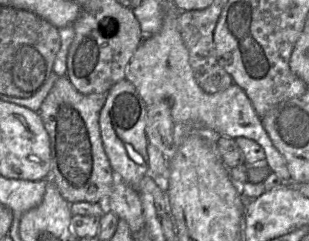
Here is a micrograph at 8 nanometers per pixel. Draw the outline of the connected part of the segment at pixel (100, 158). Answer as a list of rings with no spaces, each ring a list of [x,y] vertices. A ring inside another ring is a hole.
[[[59,76],[38,111],[50,137],[50,179],[69,203],[105,202],[118,180],[104,151],[99,115],[107,93],[82,94],[67,76]]]

